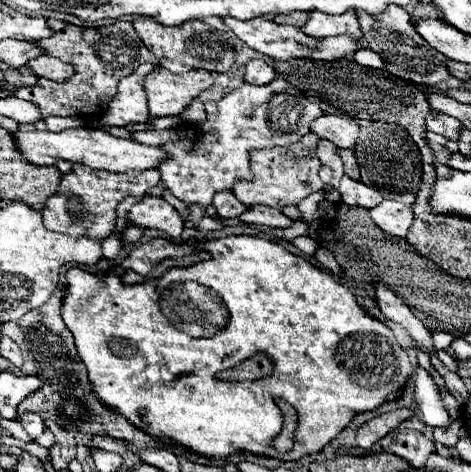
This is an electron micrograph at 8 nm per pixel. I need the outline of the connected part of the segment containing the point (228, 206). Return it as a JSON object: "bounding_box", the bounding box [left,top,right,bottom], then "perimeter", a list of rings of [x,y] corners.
{"bounding_box":[214,191,248,217],"perimeter":[[[220,191],[214,195],[214,207],[220,217],[240,217],[244,211],[248,211],[248,205],[240,203],[232,191]]]}

